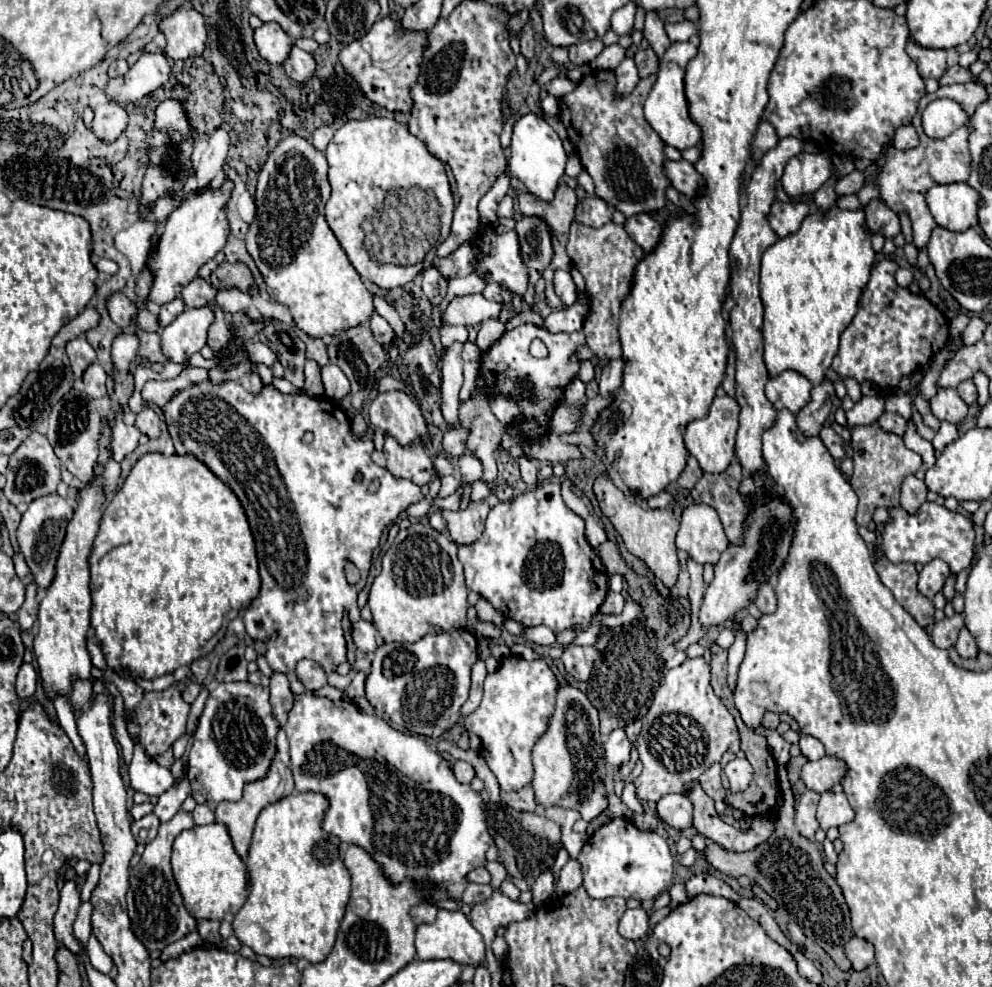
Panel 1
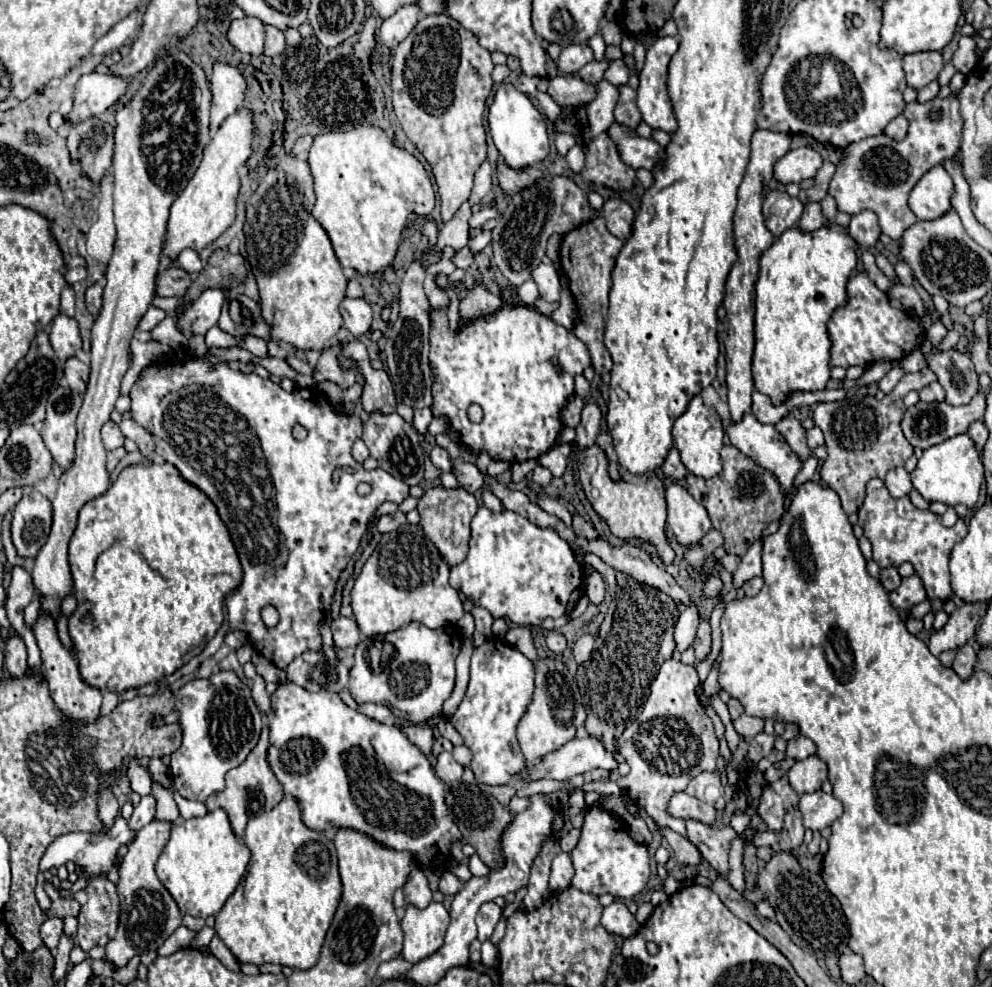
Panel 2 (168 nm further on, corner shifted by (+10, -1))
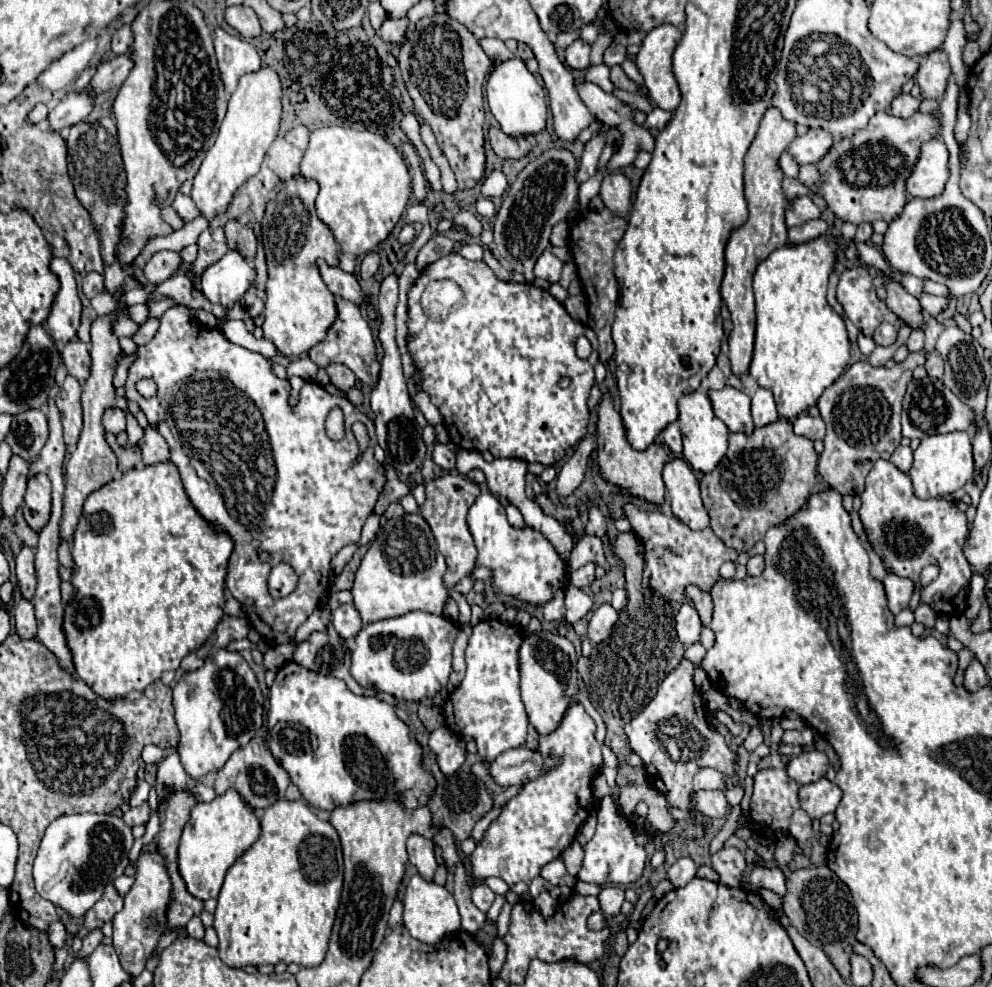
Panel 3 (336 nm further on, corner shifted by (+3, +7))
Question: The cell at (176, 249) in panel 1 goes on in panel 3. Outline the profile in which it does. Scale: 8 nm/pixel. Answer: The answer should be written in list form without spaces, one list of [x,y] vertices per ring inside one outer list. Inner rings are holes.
[[[261,68],[249,76],[239,80],[237,90],[231,94],[227,104],[227,114],[219,126],[217,140],[213,148],[207,152],[195,180],[191,198],[199,210],[199,214],[207,220],[227,212],[237,190],[259,172],[261,160],[277,138],[281,122],[281,80],[275,70]]]

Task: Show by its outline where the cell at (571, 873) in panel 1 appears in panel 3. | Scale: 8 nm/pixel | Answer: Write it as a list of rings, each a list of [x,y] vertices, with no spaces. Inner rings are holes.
[[[573,840],[569,844],[569,848],[565,848],[565,852],[561,854],[561,860],[565,862],[565,868],[571,876],[575,876],[581,868],[581,862],[583,862],[583,850],[581,850],[581,844],[577,840]]]

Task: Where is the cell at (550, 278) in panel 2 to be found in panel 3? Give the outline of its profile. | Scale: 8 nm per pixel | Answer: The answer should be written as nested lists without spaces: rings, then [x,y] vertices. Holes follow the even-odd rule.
[[[545,250],[539,256],[537,264],[535,264],[535,276],[543,278],[543,280],[549,280],[551,284],[555,284],[555,282],[559,282],[561,268],[563,268],[563,262],[555,254],[551,254],[549,250]]]

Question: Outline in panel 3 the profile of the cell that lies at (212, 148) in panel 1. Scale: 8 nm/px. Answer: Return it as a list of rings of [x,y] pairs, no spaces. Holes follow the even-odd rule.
[[[217,28],[213,42],[215,42],[221,80],[225,84],[227,94],[231,94],[237,88],[241,76],[261,70],[259,54],[255,46],[249,44],[247,40],[229,36],[225,30]]]

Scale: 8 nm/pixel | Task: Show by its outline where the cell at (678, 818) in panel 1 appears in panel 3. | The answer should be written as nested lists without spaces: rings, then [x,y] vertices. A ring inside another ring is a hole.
[[[699,790],[699,792],[693,792],[691,802],[693,802],[695,810],[699,810],[707,818],[721,818],[729,810],[729,804],[725,800],[723,790]]]

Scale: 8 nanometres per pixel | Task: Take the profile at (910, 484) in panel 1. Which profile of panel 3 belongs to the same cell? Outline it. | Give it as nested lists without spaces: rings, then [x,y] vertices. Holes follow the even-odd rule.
[[[899,446],[893,456],[891,456],[891,462],[903,472],[903,474],[909,474],[911,466],[913,466],[913,450],[909,446]]]

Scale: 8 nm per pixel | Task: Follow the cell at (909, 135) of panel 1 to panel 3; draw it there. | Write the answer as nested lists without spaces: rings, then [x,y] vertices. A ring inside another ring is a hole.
[[[901,94],[901,96],[897,96],[893,100],[891,114],[895,118],[909,118],[909,116],[913,116],[919,110],[919,104],[921,104],[921,100],[913,98],[911,94]]]

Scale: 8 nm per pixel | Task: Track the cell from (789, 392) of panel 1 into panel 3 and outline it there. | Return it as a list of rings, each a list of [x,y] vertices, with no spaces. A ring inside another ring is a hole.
[[[757,388],[757,392],[753,394],[753,402],[751,402],[751,414],[753,414],[753,422],[755,426],[765,426],[771,424],[779,418],[777,408],[775,408],[775,400],[773,394],[767,388]]]

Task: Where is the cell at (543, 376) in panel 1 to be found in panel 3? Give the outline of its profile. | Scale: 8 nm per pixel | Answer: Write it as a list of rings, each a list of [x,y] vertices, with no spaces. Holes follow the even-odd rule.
[[[453,252],[451,256],[441,258],[441,260],[433,262],[429,268],[425,268],[425,270],[421,272],[419,280],[417,280],[417,282],[413,284],[413,288],[409,290],[409,322],[407,322],[407,324],[409,324],[409,334],[413,334],[413,338],[411,338],[411,336],[407,338],[407,348],[409,348],[409,354],[413,356],[413,364],[419,368],[419,372],[421,372],[423,378],[425,378],[425,380],[423,380],[423,390],[429,394],[431,402],[439,408],[439,412],[441,412],[441,416],[443,416],[443,420],[445,420],[445,426],[447,426],[447,430],[449,430],[449,436],[451,436],[451,440],[453,440],[459,448],[463,448],[463,450],[477,450],[477,452],[489,450],[495,458],[521,458],[521,460],[525,460],[525,462],[555,464],[557,460],[565,458],[565,452],[567,452],[571,446],[575,446],[575,444],[587,434],[587,424],[589,424],[587,398],[589,398],[589,392],[591,392],[593,382],[595,382],[593,368],[595,368],[595,364],[599,362],[599,360],[597,360],[597,336],[595,336],[595,332],[593,332],[589,326],[583,326],[583,324],[575,322],[575,320],[567,314],[567,310],[563,308],[563,304],[557,302],[547,290],[541,290],[541,288],[537,288],[537,286],[533,286],[533,284],[527,284],[527,282],[525,282],[525,284],[501,282],[501,280],[497,280],[497,278],[493,276],[493,272],[491,272],[491,268],[489,268],[487,264],[465,260],[463,256],[459,256],[459,254]],[[443,278],[453,280],[453,282],[463,290],[465,300],[463,300],[463,304],[459,304],[455,316],[451,314],[451,316],[447,316],[443,322],[435,322],[435,320],[431,320],[431,318],[423,312],[423,308],[421,308],[421,294],[423,294],[423,290],[427,288],[427,284],[431,284],[433,280],[443,280]],[[581,336],[585,336],[585,338],[591,342],[593,352],[591,352],[589,360],[581,360],[581,358],[577,358],[577,354],[575,354],[575,344],[577,344],[577,340],[579,340]],[[561,376],[569,376],[569,378],[571,378],[571,384],[569,384],[567,388],[559,388],[559,386],[557,386],[557,380],[559,380]]]

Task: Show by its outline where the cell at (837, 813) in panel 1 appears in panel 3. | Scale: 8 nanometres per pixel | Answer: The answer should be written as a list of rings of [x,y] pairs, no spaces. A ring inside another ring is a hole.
[[[821,778],[813,784],[801,786],[799,802],[801,802],[801,808],[811,818],[821,818],[825,814],[835,812],[835,808],[841,802],[841,790],[835,782],[829,782],[827,778]]]

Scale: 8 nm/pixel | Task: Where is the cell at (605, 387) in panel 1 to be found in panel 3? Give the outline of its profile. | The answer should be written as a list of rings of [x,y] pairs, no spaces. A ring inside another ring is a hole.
[[[587,434],[575,454],[561,466],[559,474],[557,474],[557,494],[561,498],[569,496],[581,482],[583,482],[583,474],[585,474],[585,466],[587,466],[587,458],[589,454],[595,450],[597,446],[597,436],[595,434]]]

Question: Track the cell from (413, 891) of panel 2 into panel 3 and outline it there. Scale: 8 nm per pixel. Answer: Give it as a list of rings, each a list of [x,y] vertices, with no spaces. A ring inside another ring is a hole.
[[[409,836],[407,840],[407,852],[409,852],[409,864],[417,868],[417,874],[427,880],[433,882],[435,870],[437,870],[437,862],[433,856],[433,844],[421,836]]]

